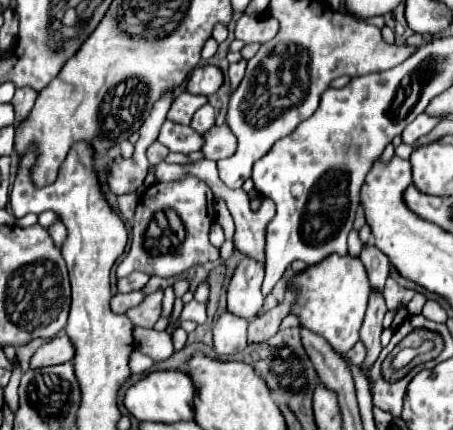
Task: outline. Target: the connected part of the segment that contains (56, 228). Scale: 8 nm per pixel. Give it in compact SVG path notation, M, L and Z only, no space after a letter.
M54 223L52 227L48 227L48 233L50 233L54 245L56 245L58 249L62 249L62 245L64 245L64 241L66 241L66 227L64 227L62 223Z

